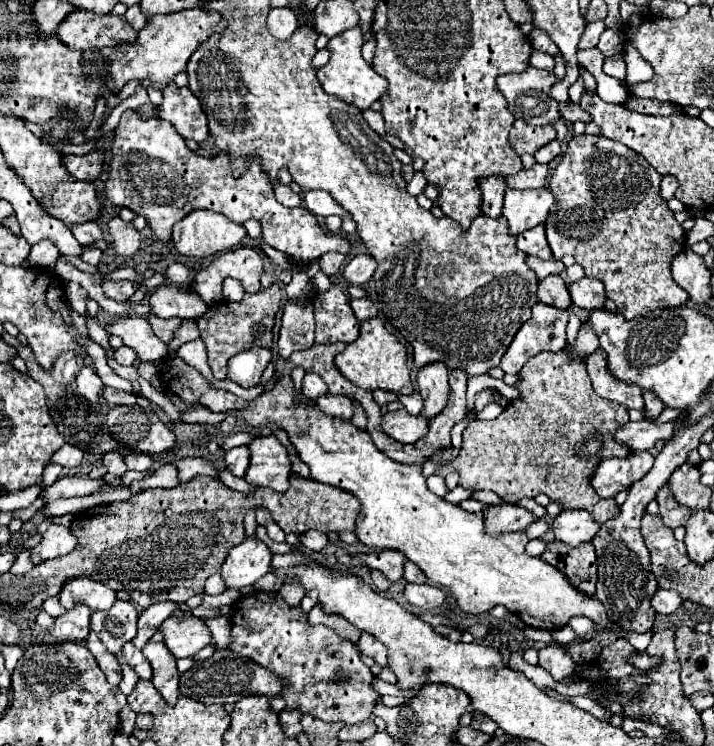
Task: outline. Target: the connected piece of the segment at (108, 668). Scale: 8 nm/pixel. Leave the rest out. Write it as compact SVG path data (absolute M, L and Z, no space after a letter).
M90 631L90 637L86 639L86 647L92 651L92 655L96 657L100 669L104 671L106 679L112 683L112 685L118 685L122 681L122 669L120 669L120 663L116 659L116 655L108 653L106 647L102 645L102 641L98 639L98 635L94 631Z

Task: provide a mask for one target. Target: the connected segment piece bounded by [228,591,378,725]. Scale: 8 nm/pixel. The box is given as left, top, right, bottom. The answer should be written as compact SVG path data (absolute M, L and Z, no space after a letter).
M254 591L252 595L242 595L240 601L234 601L230 607L230 647L234 653L250 657L252 661L260 663L262 667L274 671L276 675L284 677L288 685L284 687L284 699L288 711L302 711L316 719L322 719L326 723L342 721L342 723L362 723L370 719L374 701L378 699L378 693L372 689L372 673L370 667L366 667L360 661L360 651L354 643L342 639L332 629L324 625L310 625L308 615L298 607L290 607L278 593L264 593Z

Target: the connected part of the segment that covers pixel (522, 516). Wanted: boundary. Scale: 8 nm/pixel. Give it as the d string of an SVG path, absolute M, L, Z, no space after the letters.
M494 505L484 511L486 515L486 531L490 535L500 535L504 531L522 531L530 523L536 521L536 517L518 505Z

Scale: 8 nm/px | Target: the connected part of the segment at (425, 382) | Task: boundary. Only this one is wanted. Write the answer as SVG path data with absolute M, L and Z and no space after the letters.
M430 363L428 367L418 369L416 381L424 399L420 417L430 421L434 415L442 413L442 407L446 407L448 403L448 369L444 367L444 363Z

